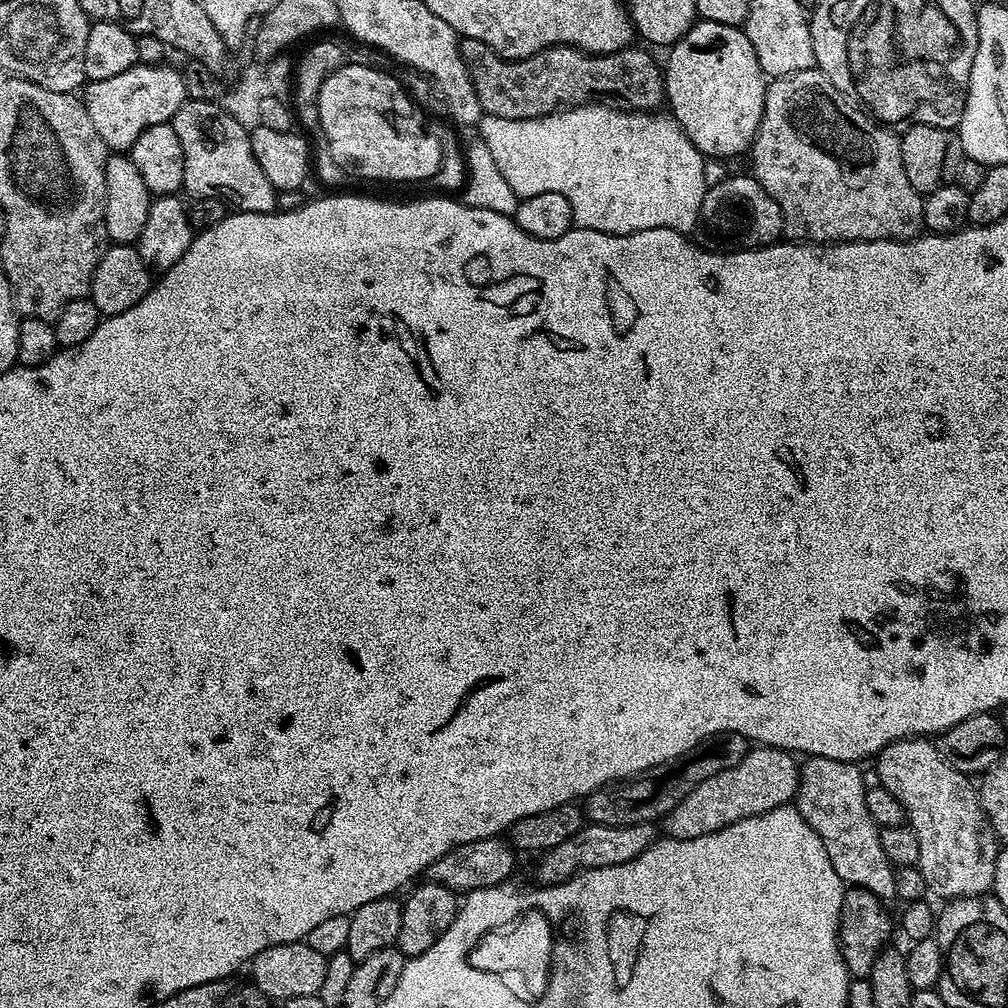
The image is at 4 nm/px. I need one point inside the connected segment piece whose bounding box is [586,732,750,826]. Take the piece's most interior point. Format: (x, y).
(643, 799)

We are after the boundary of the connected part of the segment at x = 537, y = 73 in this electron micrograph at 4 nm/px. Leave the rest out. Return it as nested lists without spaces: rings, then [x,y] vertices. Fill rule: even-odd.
[[[467,38],[460,40],[460,53],[468,68],[478,94],[480,110],[484,116],[497,116],[511,120],[542,118],[566,108],[581,108],[583,104],[614,102],[615,107],[633,112],[650,112],[665,103],[662,64],[655,60],[649,49],[629,46],[617,52],[583,52],[580,48],[547,48],[525,60],[504,60],[482,42]]]

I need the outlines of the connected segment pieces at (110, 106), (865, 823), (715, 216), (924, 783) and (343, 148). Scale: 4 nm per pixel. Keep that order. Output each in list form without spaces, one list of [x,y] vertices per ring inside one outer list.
[[[138,62],[115,78],[91,81],[83,89],[82,99],[90,114],[90,122],[94,122],[94,130],[98,130],[98,138],[102,138],[105,148],[116,154],[127,153],[134,142],[138,142],[142,130],[169,123],[174,113],[184,105],[188,99],[184,73],[179,67],[171,68],[170,64]]]
[[[809,756],[800,764],[800,785],[796,791],[794,807],[800,817],[822,838],[822,846],[826,846],[826,854],[830,854],[830,862],[834,866],[834,874],[853,888],[870,890],[879,900],[891,901],[896,895],[896,875],[894,866],[886,858],[880,841],[880,828],[870,818],[870,810],[866,810],[866,783],[855,763],[821,756]]]
[[[728,176],[711,185],[704,193],[700,207],[700,218],[696,221],[694,240],[710,252],[741,252],[743,248],[765,248],[767,244],[777,243],[785,235],[784,215],[762,190],[755,176]]]
[[[928,738],[895,740],[881,750],[879,756],[875,757],[874,764],[877,774],[880,775],[879,787],[894,794],[896,801],[904,808],[912,833],[918,838],[918,867],[924,875],[927,891],[937,892],[940,896],[948,896],[947,898],[985,895],[994,882],[998,837],[992,831],[988,815],[982,810],[977,789],[968,781],[971,779],[950,766],[950,762],[944,760],[939,747]]]
[[[345,63],[318,94],[320,128],[334,162],[364,180],[428,180],[440,165],[440,140],[428,133],[424,116],[388,72],[368,64]]]

